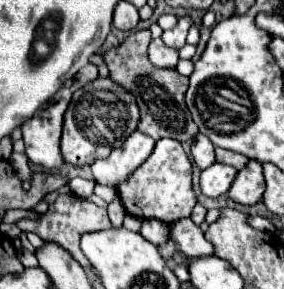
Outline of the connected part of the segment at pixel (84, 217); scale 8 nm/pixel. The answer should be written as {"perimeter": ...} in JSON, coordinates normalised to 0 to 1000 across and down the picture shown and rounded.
{"perimeter":[[[254,664],[239,671],[211,671],[197,685],[197,699],[183,699],[169,713],[169,734],[155,747],[141,747],[134,761],[113,761],[81,754],[56,768],[56,782],[85,803],[120,803],[134,810],[148,830],[169,830],[169,837],[197,837],[204,851],[218,851],[254,893],[275,900],[282,920],[296,927],[324,927],[310,893],[303,886],[282,886],[282,865],[275,865],[275,837],[282,837],[282,817],[303,810],[303,803],[338,803],[338,796],[373,796],[387,789],[387,761],[380,761],[380,740],[373,740],[373,720],[352,720],[338,713],[331,699],[303,699],[303,692],[282,692],[268,685]]]}

